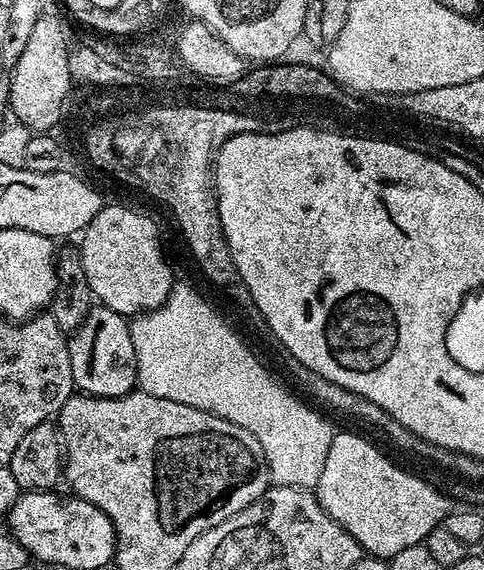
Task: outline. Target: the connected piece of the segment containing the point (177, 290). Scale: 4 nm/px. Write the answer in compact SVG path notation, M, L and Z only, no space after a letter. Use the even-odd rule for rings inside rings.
M176 282L172 286L169 297L157 308L142 315L136 315L130 320L131 336L133 337L133 353L137 353L137 387L138 390L149 393L153 397L165 397L165 401L177 401L181 405L189 405L193 409L201 409L221 417L225 421L233 421L233 425L241 425L241 429L249 429L257 441L261 441L261 449L265 449L265 461L271 470L271 482L277 487L305 487L314 489L321 477L321 469L325 469L325 456L329 453L329 445L336 432L311 407L306 407L299 399L294 399L269 372L263 368L263 363L235 336L235 331L190 287L187 283Z

